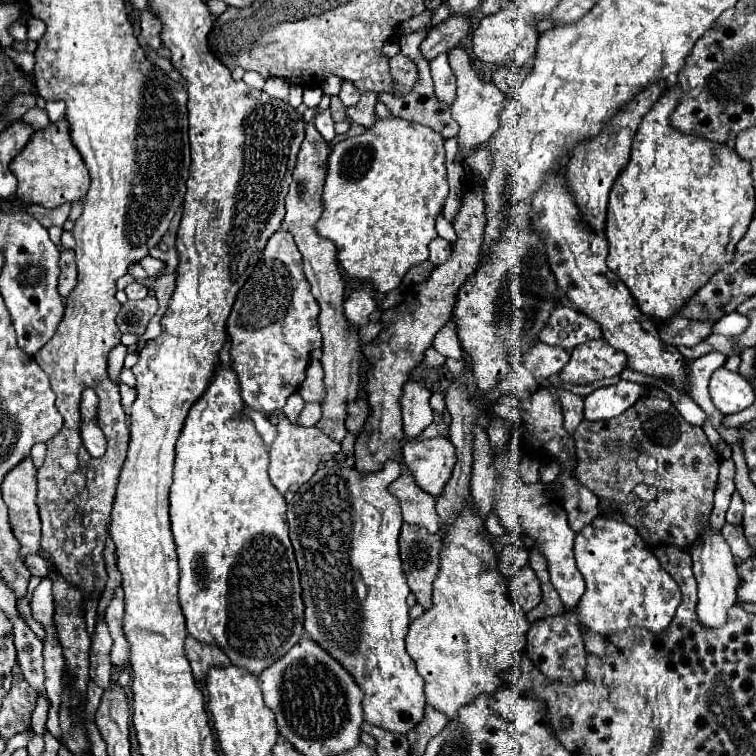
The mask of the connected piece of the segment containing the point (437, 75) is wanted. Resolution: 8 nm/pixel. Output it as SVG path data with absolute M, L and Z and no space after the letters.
M449 52L439 54L435 60L429 62L431 66L431 76L435 82L435 94L443 102L453 102L455 100L455 74L453 68L449 66Z

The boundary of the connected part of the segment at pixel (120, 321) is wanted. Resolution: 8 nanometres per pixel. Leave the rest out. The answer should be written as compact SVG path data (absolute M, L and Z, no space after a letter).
M147 296L143 300L127 300L117 316L117 326L123 334L131 332L143 336L147 322L153 318L155 312L157 312L157 300L153 296Z

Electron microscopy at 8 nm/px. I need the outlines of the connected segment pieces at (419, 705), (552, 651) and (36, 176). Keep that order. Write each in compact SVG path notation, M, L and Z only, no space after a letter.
M385 462L381 472L373 472L373 474L357 474L355 468L327 468L327 466L319 466L319 470L313 474L313 478L303 484L293 500L287 504L287 522L289 522L289 536L291 536L291 544L295 548L295 558L299 564L299 572L301 572L301 586L303 586L303 602L305 602L305 632L317 642L321 644L333 658L339 658L339 662L351 672L351 676L355 678L355 682L361 686L361 690L365 692L363 698L363 718L365 722L379 726L387 732L395 732L395 734L407 734L409 730L413 730L425 716L425 696L423 696L423 678L417 674L415 670L415 662L409 658L409 654L405 652L405 636L409 630L409 606L407 606L407 594L409 594L409 586L407 586L407 578L403 574L401 568L401 560L399 560L399 546L397 546L397 538L399 538L399 530L401 530L401 512L399 512L399 502L387 492L387 486L397 480L401 474L399 462Z
M597 516L577 534L575 560L587 582L587 590L579 604L555 618L533 622L527 634L527 656L531 662L547 676L547 680L563 682L563 686L573 686L575 682L583 682L583 678L587 678L585 664L589 652L583 638L585 630L599 634L601 638L623 632L631 626L663 632L671 624L681 602L677 582L659 566L653 552L625 522Z
M63 116L57 122L51 122L47 128L35 132L27 146L13 158L11 172L17 176L17 192L15 196L27 204L43 204L45 208L57 208L65 202L79 200L89 190L89 170L79 154L79 150L71 142L69 122Z

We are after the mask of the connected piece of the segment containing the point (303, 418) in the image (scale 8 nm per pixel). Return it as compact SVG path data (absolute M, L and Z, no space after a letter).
M309 402L309 404L305 404L305 408L303 408L301 416L299 416L299 424L301 426L315 426L319 422L319 418L321 418L319 404L317 402Z

